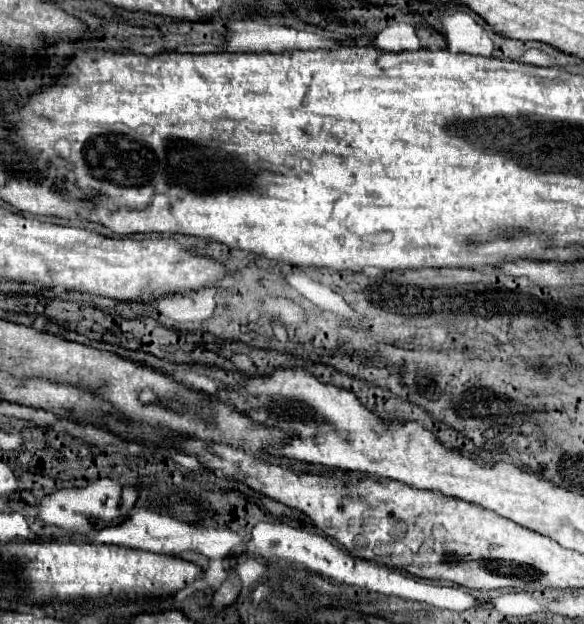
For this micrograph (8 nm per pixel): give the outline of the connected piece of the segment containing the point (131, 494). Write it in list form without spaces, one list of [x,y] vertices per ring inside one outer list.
[[[126,486],[124,492],[122,492],[122,508],[120,508],[122,514],[128,514],[128,512],[132,510],[136,498],[138,498],[138,488],[134,488],[134,486]]]

